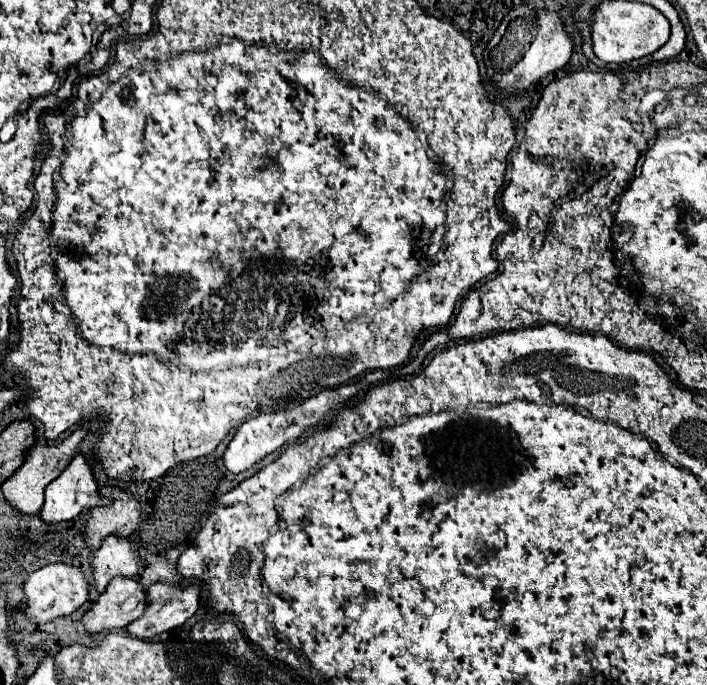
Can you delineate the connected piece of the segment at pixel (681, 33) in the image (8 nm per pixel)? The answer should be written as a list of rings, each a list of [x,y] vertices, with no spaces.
[[[676,20],[676,22],[670,22],[670,24],[672,24],[672,36],[670,36],[670,40],[668,40],[658,52],[654,52],[654,62],[668,60],[668,58],[680,54],[682,48],[684,48],[684,42],[686,42],[686,30],[684,30],[682,20]]]

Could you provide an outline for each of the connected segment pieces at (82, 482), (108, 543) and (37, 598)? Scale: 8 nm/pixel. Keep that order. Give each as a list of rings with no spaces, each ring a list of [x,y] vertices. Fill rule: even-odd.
[[[76,454],[70,466],[52,482],[46,490],[46,502],[40,510],[42,520],[46,522],[62,522],[80,516],[82,512],[94,506],[112,504],[110,498],[102,498],[98,494],[98,480],[92,474],[90,460],[84,454]],[[85,493],[92,496],[88,506],[80,506],[76,502],[76,494]]]
[[[108,536],[94,554],[92,566],[96,588],[102,594],[114,576],[136,576],[140,568],[140,556],[128,538]]]
[[[62,562],[48,564],[48,566],[42,566],[40,570],[32,572],[28,576],[28,580],[24,582],[24,590],[26,590],[26,598],[28,598],[26,616],[30,620],[34,620],[36,624],[54,620],[58,616],[68,616],[70,612],[74,612],[88,600],[88,580],[84,578],[84,572],[76,566],[62,564]]]

